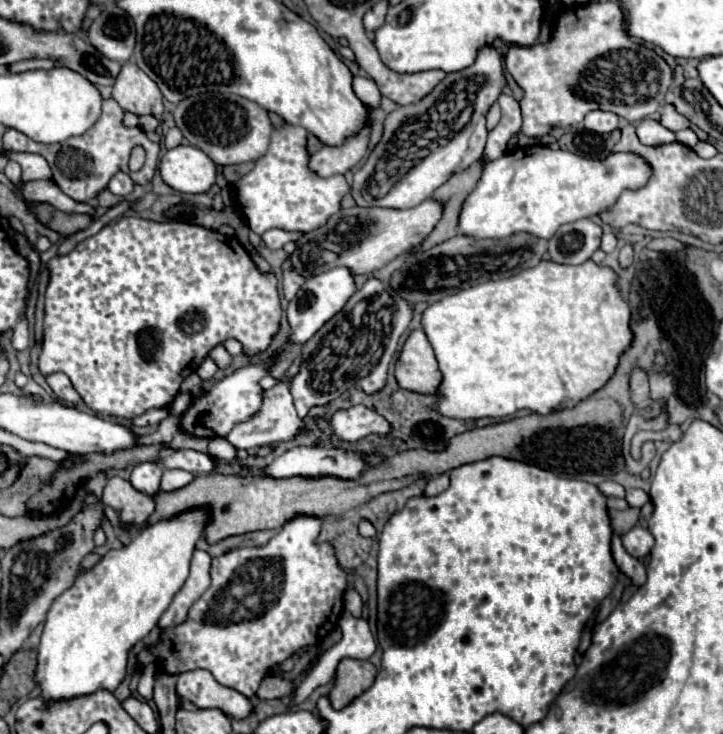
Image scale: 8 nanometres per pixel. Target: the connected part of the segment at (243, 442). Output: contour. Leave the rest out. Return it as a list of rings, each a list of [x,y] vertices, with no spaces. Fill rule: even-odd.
[[[287,382],[277,384],[275,388],[265,392],[263,398],[263,412],[259,412],[259,416],[255,416],[255,420],[249,420],[247,424],[237,424],[231,434],[227,436],[227,442],[235,448],[255,448],[255,446],[267,446],[267,444],[277,444],[277,442],[285,442],[291,440],[303,426],[303,420],[299,420],[295,406],[293,406],[293,396],[289,392]]]

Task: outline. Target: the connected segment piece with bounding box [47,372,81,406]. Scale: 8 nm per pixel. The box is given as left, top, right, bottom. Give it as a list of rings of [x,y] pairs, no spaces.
[[[57,372],[57,374],[47,376],[47,384],[51,386],[51,390],[55,392],[55,396],[57,396],[59,400],[65,400],[65,402],[75,404],[75,406],[81,404],[81,396],[77,394],[77,390],[73,388],[71,380],[69,380],[65,374]]]

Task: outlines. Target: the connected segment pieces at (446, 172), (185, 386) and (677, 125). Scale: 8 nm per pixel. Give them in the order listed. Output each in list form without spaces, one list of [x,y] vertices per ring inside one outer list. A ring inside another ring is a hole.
[[[485,46],[479,50],[475,62],[459,72],[447,74],[425,98],[419,102],[397,106],[387,118],[379,144],[373,148],[367,162],[355,172],[351,194],[357,206],[381,206],[381,208],[411,208],[427,200],[433,190],[445,184],[453,174],[463,172],[473,162],[481,158],[487,140],[485,114],[493,102],[497,102],[501,94],[501,86],[505,84],[501,56],[493,46]]]
[[[193,372],[191,376],[187,376],[187,378],[183,380],[183,384],[181,384],[181,392],[189,392],[191,396],[197,396],[197,394],[201,392],[199,384],[201,384],[201,378]]]
[[[665,104],[665,110],[663,110],[663,116],[661,116],[661,124],[665,128],[669,128],[671,132],[679,132],[679,130],[685,130],[691,126],[691,122],[681,116],[679,112],[675,112],[675,108],[671,108],[671,104]]]

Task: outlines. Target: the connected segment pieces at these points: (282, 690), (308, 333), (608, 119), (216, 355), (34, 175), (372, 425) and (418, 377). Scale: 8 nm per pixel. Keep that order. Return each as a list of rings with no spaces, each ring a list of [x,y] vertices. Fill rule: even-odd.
[[[267,674],[257,690],[257,696],[259,698],[281,698],[281,696],[289,696],[291,692],[293,692],[291,680],[283,680],[283,678]]]
[[[331,268],[307,280],[287,306],[287,322],[291,326],[291,336],[287,342],[297,346],[305,344],[325,322],[329,322],[337,312],[343,310],[343,306],[353,296],[353,292],[355,292],[355,282],[351,272],[347,272],[347,268]]]
[[[593,110],[585,116],[583,124],[587,130],[593,132],[613,132],[619,126],[619,116],[605,110]]]
[[[223,344],[215,346],[211,352],[209,352],[209,358],[219,366],[219,368],[227,368],[231,364],[231,354],[225,350]]]
[[[7,152],[7,156],[15,162],[19,162],[23,170],[23,182],[31,180],[53,180],[53,172],[47,164],[47,160],[39,154],[19,154],[19,152]]]
[[[363,404],[337,410],[329,424],[341,442],[359,442],[369,434],[391,434],[391,424]]]
[[[411,330],[395,366],[395,378],[401,388],[435,394],[441,378],[435,378],[435,354],[423,330]]]

